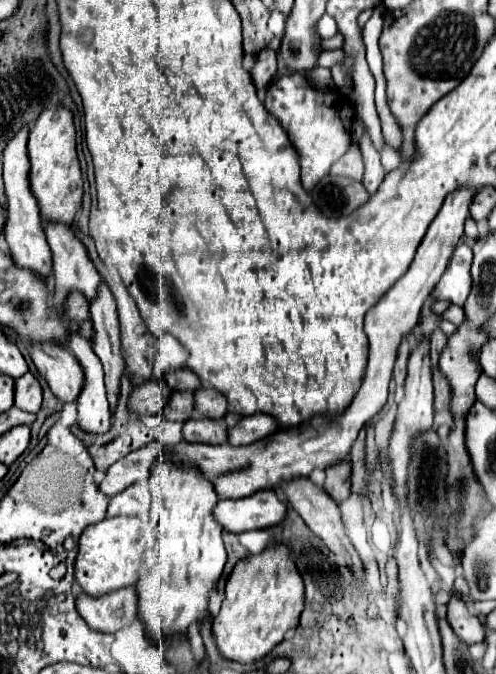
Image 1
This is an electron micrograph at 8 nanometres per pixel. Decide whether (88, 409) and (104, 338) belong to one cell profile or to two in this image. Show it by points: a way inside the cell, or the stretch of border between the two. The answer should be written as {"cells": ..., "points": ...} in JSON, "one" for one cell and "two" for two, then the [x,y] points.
{"cells":"two","points":[[92,345],[95,355],[97,355],[103,366],[109,409],[113,415]]}

